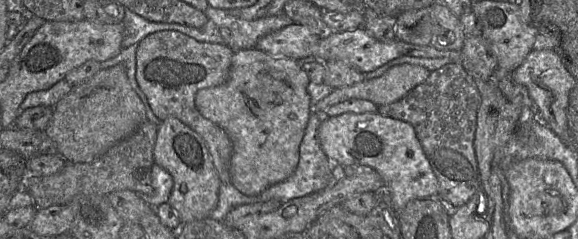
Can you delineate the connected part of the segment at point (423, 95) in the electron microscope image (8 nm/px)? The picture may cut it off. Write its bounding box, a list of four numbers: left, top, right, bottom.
[377,63,481,209]

